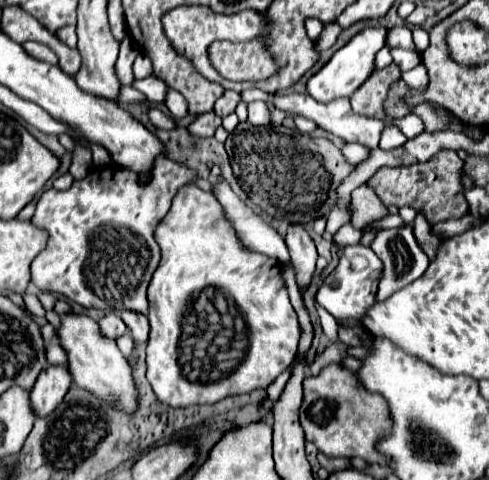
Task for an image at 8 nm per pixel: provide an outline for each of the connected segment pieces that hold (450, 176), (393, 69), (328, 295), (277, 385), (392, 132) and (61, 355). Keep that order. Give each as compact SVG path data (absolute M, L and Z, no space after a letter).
M440 150L436 156L432 156L426 162L412 164L412 166L382 166L376 170L376 174L366 182L376 196L382 200L384 206L412 206L416 212L420 212L428 224L436 224L448 218L460 218L468 212L468 202L464 198L464 188L460 186L460 168L462 160L456 154L456 150Z
M392 62L390 66L386 66L380 72L374 72L366 84L362 88L358 88L354 92L354 96L350 98L352 102L352 110L370 118L378 118L378 120L388 120L390 116L384 110L384 98L388 98L390 86L396 84L400 80L400 68Z
M354 244L346 246L342 250L342 256L336 264L336 268L326 276L322 288L316 294L318 304L328 310L336 320L364 320L366 312L376 304L376 290L378 290L378 280L382 276L382 262L376 258L376 254L364 246L364 244Z
M294 362L282 373L278 378L274 380L272 384L267 388L267 394L270 400L276 402L286 385L286 382L290 378L290 374L292 371L292 366L294 366Z
M386 128L386 130L382 132L382 138L380 138L380 148L392 150L392 148L402 146L406 140L408 140L408 138L406 138L402 132L398 132L398 128Z
M58 342L46 344L46 350L48 350L48 360L50 360L50 364L64 364L64 366L68 366L66 350L64 350Z

